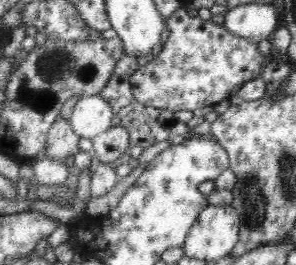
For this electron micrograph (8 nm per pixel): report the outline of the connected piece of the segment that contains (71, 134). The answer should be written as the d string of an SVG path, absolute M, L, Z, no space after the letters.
M62 115L54 121L47 137L46 157L65 163L68 157L74 159L79 153L77 146L81 138L73 131L69 119L63 119Z

